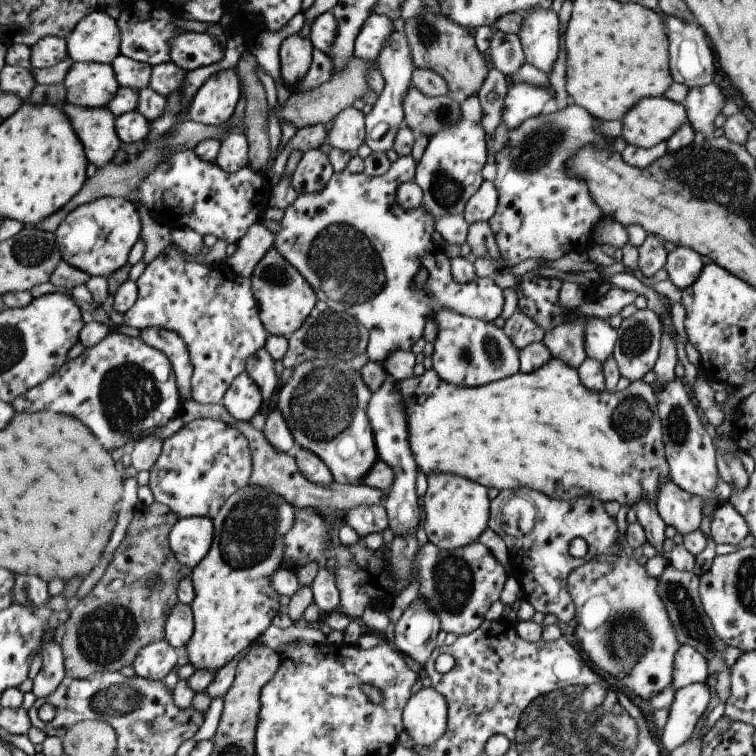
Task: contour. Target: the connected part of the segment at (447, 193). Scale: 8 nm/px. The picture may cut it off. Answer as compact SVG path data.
M477 96L460 103L462 117L446 129L428 137L423 154L416 162L413 182L421 189L422 207L435 219L447 215L461 215L465 203L483 182L481 168L487 156Z

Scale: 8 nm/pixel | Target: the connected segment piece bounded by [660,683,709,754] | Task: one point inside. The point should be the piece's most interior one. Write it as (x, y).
(688, 703)

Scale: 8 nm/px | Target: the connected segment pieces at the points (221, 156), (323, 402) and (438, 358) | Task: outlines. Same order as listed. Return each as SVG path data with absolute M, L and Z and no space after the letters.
M229 133L220 141L214 163L228 173L234 173L248 164L248 144L241 133Z
M319 359L302 362L292 370L291 379L277 392L276 408L294 443L317 455L336 483L361 484L378 458L366 415L371 392L361 380L359 371L352 370L345 362Z
M446 309L434 311L437 334L433 343L432 369L449 384L483 386L518 372L518 350L497 326Z

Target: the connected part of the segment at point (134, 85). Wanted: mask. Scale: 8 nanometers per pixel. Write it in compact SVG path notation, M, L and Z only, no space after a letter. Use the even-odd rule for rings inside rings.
M119 54L110 62L110 65L119 87L129 87L138 91L148 86L150 79L148 64L131 60Z

